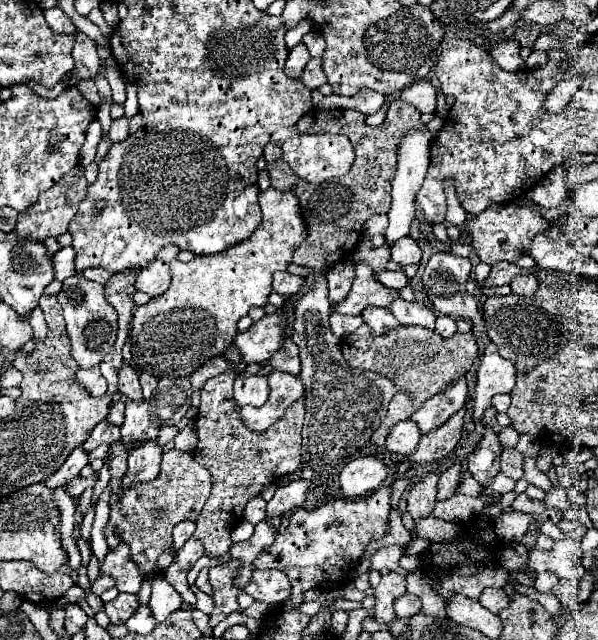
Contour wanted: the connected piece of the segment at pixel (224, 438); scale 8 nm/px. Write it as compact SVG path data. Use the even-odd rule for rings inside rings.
M225 372L225 374L209 378L205 382L205 386L201 388L201 406L199 406L199 414L195 418L199 442L197 442L197 448L191 454L201 466L205 466L211 472L213 488L211 488L211 494L207 498L205 508L201 510L199 518L195 520L197 528L195 528L193 538L197 538L203 544L205 556L209 556L209 558L223 556L223 554L229 552L229 548L233 544L231 542L231 530L243 520L243 508L253 496L259 496L265 486L273 484L281 476L301 468L301 424L303 424L303 414L305 414L305 400L303 398L295 400L295 404L291 404L287 408L285 418L279 418L273 426L267 428L267 432L257 434L257 432L253 432L245 426L245 422L241 420L241 414L239 414L239 406L231 398L231 384L235 382L235 378L237 378L237 372Z

